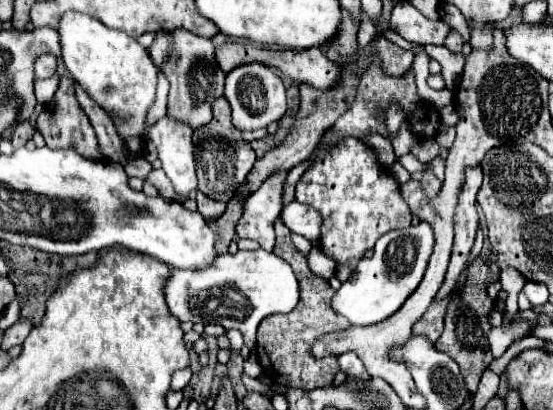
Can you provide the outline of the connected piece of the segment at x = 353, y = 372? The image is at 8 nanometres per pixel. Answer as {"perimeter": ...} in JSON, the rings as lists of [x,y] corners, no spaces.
{"perimeter":[[[346,352],[338,356],[338,366],[340,366],[340,372],[344,372],[350,378],[366,378],[366,368],[354,352]]]}

